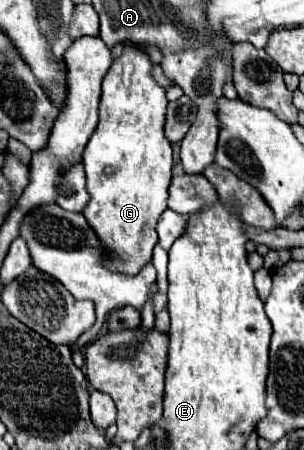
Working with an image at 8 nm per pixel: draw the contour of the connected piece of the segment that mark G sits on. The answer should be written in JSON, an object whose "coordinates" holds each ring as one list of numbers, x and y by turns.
{"coordinates":[[124,47,122,55,112,63,110,71,102,81,100,97,100,121,84,149,84,171,86,171,86,191,90,195,88,207,82,215,88,219,88,225,96,231,104,253,112,261,116,271,134,275,152,259,152,249,158,243,156,223,166,209,168,185,172,177,172,147,164,137,164,117,166,117,166,91,150,75,152,63,144,51,136,47]]}

